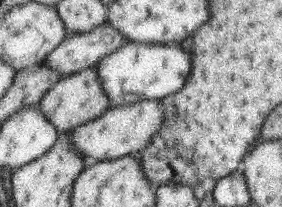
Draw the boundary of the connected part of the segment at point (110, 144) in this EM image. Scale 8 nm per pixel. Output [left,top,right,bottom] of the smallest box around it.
[70,99,165,166]

